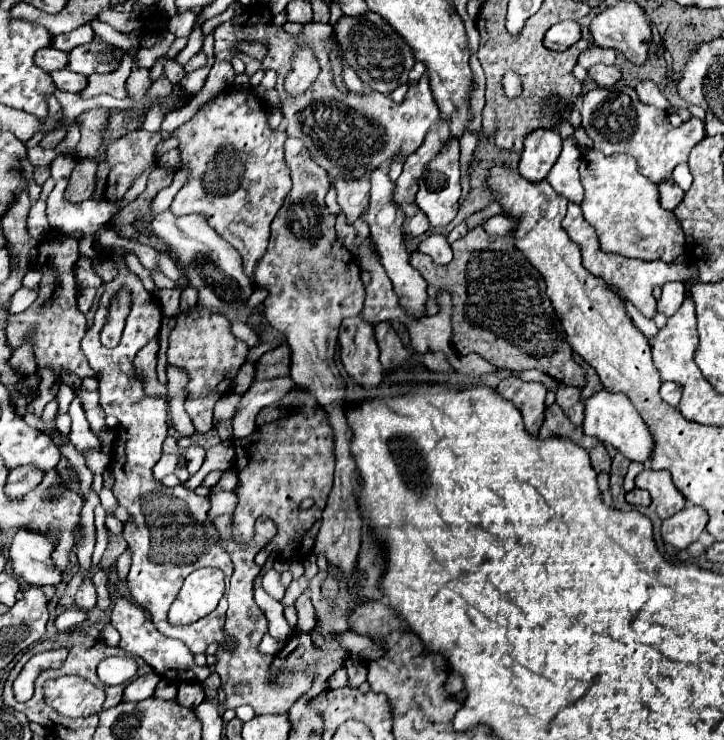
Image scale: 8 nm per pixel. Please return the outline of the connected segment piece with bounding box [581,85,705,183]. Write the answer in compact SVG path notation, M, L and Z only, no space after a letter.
M631 87L619 89L593 89L583 95L583 127L587 135L593 139L595 149L613 155L613 153L627 153L633 155L641 167L641 173L651 183L669 181L673 170L679 163L687 163L691 149L705 137L703 121L691 117L691 121L683 123L681 127L673 127L669 123L669 115L663 109L653 105L643 105Z

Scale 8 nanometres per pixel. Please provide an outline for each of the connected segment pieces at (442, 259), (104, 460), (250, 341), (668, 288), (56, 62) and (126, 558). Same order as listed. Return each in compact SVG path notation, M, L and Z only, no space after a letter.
M429 235L425 241L421 241L419 251L427 253L439 265L449 265L449 261L453 259L451 245L447 243L445 235Z
M86 451L83 456L94 476L103 474L111 461L101 451Z
M231 321L231 331L238 339L241 339L252 348L258 345L259 337L246 324L239 321Z
M679 281L663 285L663 293L657 299L657 311L663 313L665 317L673 317L681 303L685 301L685 285Z
M47 47L39 55L35 55L35 63L41 69L45 69L47 73L51 73L51 71L57 71L57 69L65 69L67 63L69 63L69 55L61 53L55 47Z
M126 549L124 553L122 553L118 557L116 563L117 574L121 582L125 581L130 566L131 566L131 552L128 549Z

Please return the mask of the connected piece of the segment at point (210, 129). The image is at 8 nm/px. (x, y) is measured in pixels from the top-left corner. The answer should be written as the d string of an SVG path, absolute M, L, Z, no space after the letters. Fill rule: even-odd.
M233 87L219 99L205 103L191 121L173 131L173 137L179 137L181 141L179 143L181 161L183 165L191 167L191 175L189 181L183 185L183 189L175 195L171 203L171 213L175 217L191 213L203 215L207 223L217 231L217 235L229 241L241 253L247 275L253 275L259 257L263 257L267 249L269 225L273 217L279 213L287 189L291 189L289 169L283 159L283 143L287 135L281 129L279 131L269 129L265 103L251 89Z

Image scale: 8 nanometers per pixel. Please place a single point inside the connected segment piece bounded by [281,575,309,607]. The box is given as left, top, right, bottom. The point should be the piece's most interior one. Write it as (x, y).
(300, 585)

